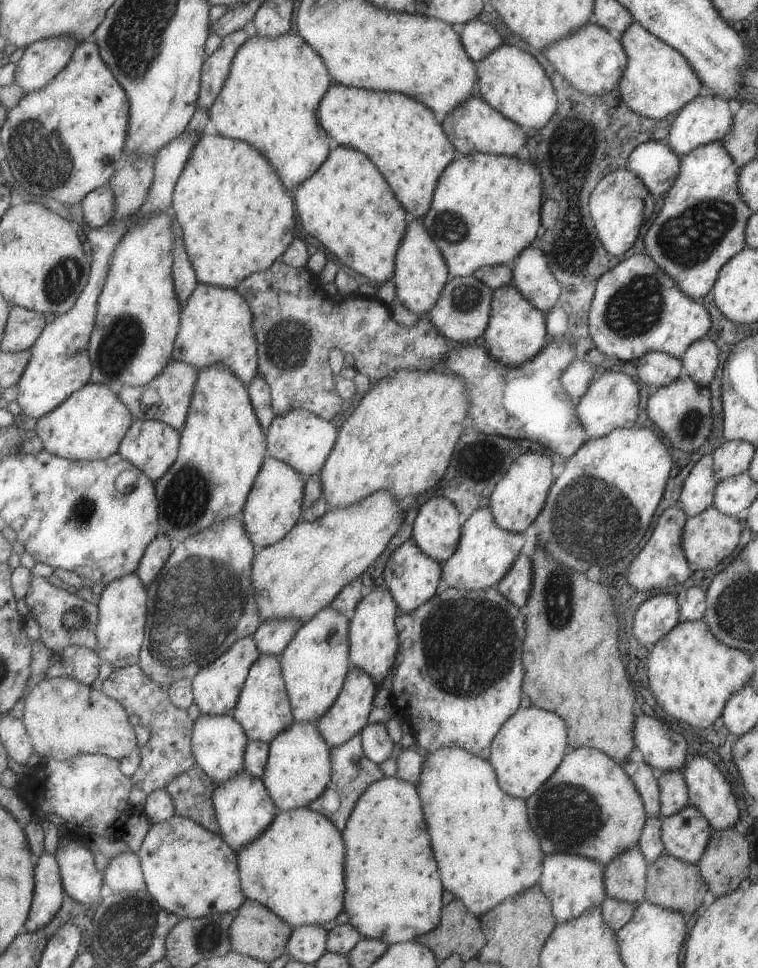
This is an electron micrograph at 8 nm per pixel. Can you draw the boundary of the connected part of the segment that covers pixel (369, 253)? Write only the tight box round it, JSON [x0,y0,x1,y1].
[292,143,406,283]

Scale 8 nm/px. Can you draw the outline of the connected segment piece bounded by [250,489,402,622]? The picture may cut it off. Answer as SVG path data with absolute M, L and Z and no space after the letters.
M377 489L358 503L346 507L331 507L317 520L295 523L291 530L275 544L256 549L252 560L250 581L254 588L256 609L260 622L267 619L293 617L305 622L323 607L329 606L335 595L353 579L360 577L366 568L385 550L385 545L402 523L402 514L389 489Z

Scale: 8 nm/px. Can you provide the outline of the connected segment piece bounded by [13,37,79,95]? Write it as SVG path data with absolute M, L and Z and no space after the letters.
M51 37L29 43L14 64L14 83L25 95L43 88L67 64L78 44L69 37Z

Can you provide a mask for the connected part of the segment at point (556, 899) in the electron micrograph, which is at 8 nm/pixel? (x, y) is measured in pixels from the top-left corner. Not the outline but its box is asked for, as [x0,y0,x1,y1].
[537,853,604,923]

